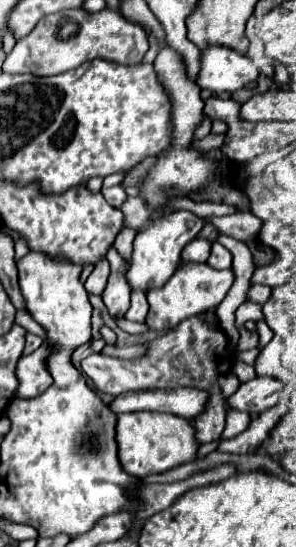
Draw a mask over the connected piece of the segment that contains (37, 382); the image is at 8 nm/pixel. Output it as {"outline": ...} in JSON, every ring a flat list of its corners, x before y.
{"outline":[[41,345,35,353,21,357,17,363,17,379,19,379,19,387,17,387,17,395,19,399,31,399,41,395,43,391,49,389,49,385,53,383,51,375,45,369,45,359,47,359,47,345]]}

